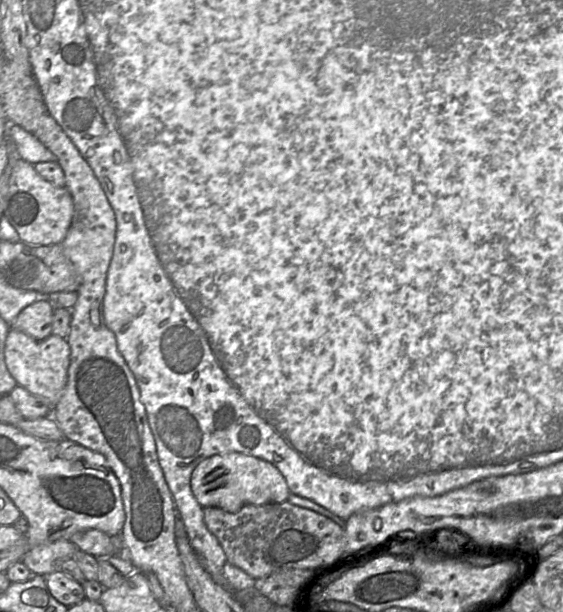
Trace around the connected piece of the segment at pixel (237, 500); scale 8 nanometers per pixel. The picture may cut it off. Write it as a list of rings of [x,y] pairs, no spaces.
[[[242,453],[211,456],[196,466],[190,480],[192,493],[203,507],[238,512],[247,505],[265,505],[288,501],[290,491],[281,472],[271,463]]]

